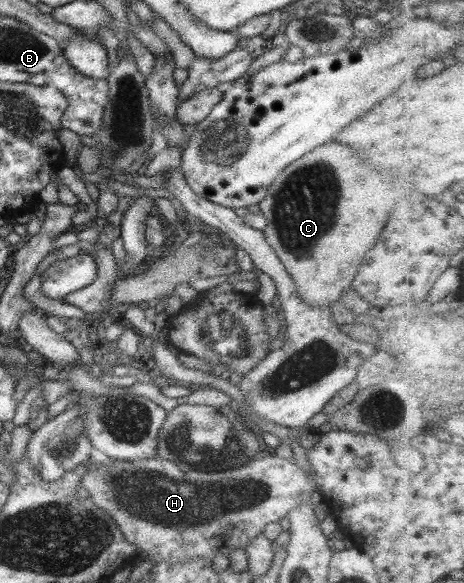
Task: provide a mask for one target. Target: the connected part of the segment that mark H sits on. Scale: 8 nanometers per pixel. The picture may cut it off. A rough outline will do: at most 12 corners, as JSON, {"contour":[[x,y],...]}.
{"contour":[[88,457],[83,494],[145,559],[211,561],[308,502],[291,459],[184,472]]}

